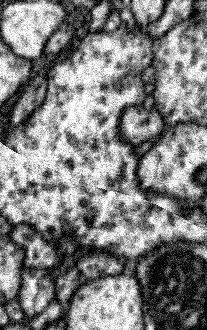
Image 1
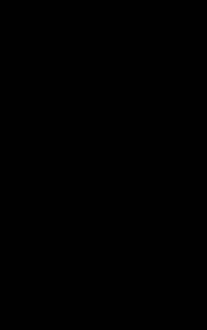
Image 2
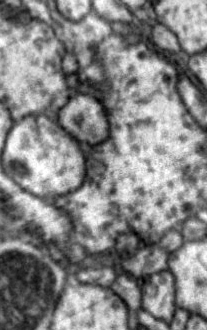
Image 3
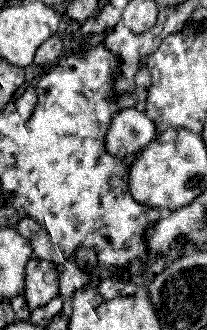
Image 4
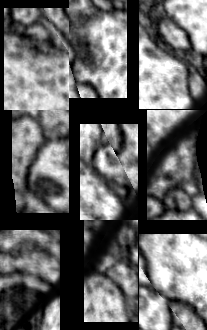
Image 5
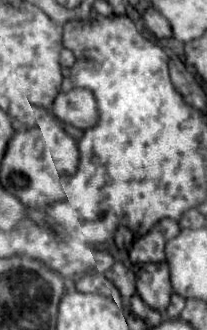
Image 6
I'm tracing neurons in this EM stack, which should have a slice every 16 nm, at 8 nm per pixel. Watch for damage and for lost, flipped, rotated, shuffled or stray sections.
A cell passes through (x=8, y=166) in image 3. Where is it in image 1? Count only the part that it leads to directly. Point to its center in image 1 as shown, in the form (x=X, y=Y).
(x=186, y=163)

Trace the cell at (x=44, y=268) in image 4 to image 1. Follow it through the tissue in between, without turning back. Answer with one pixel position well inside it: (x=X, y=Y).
(x=37, y=289)

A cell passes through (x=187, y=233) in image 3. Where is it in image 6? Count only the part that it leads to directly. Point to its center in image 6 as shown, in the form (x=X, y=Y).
(x=193, y=219)

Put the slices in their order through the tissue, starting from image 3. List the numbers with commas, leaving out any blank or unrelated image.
3, 4, 5, 6, 1

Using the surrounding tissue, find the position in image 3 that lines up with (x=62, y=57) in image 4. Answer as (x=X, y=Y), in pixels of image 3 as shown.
(x=151, y=44)

